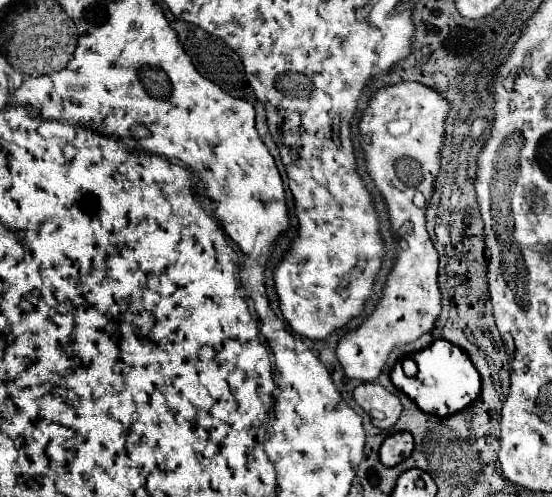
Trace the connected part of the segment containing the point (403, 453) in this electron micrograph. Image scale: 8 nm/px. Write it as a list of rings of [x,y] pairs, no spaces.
[[[393,433],[381,445],[381,451],[379,451],[381,461],[385,465],[389,465],[389,467],[395,467],[413,453],[413,445],[415,445],[413,435],[409,435],[409,433]]]

